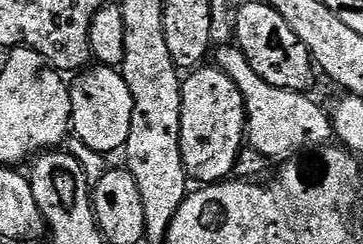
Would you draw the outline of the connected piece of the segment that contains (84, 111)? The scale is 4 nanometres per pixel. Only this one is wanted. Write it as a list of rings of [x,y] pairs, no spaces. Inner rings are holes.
[[[93,66],[71,80],[73,136],[77,135],[92,151],[108,155],[111,151],[123,152],[130,137],[130,121],[134,113],[134,97],[130,97],[130,85],[123,74],[114,67]]]

